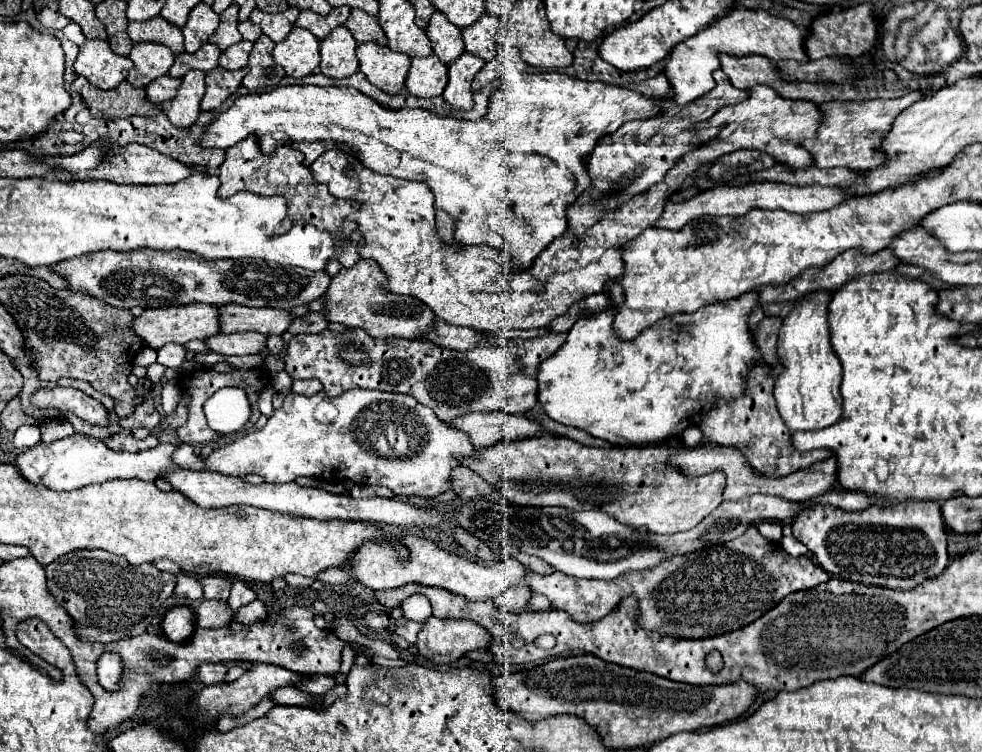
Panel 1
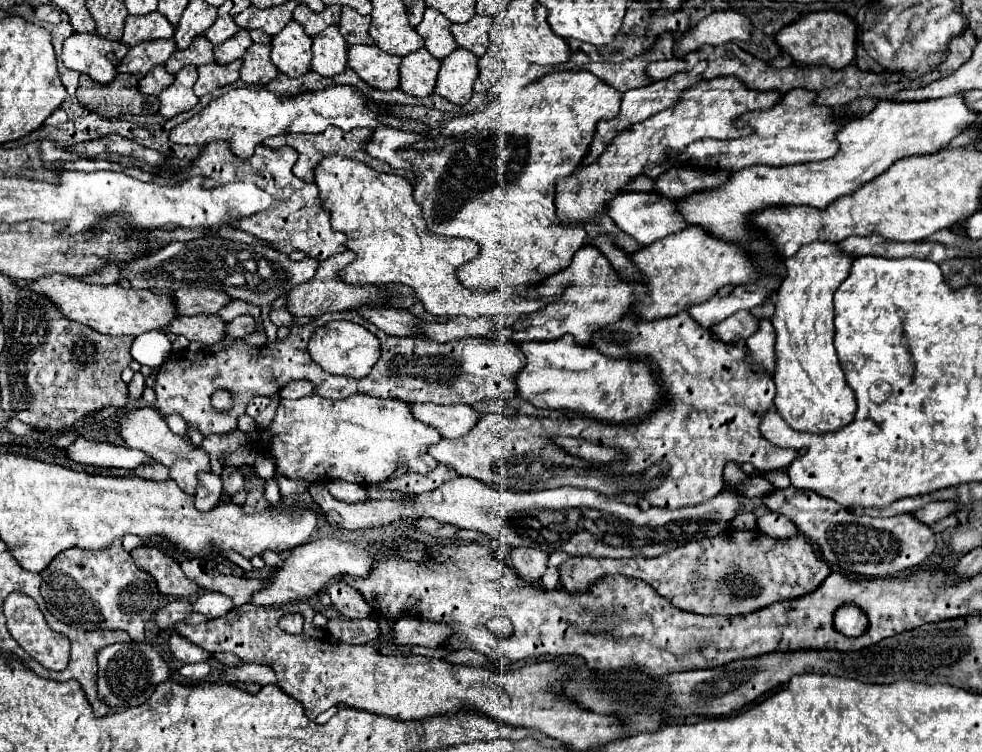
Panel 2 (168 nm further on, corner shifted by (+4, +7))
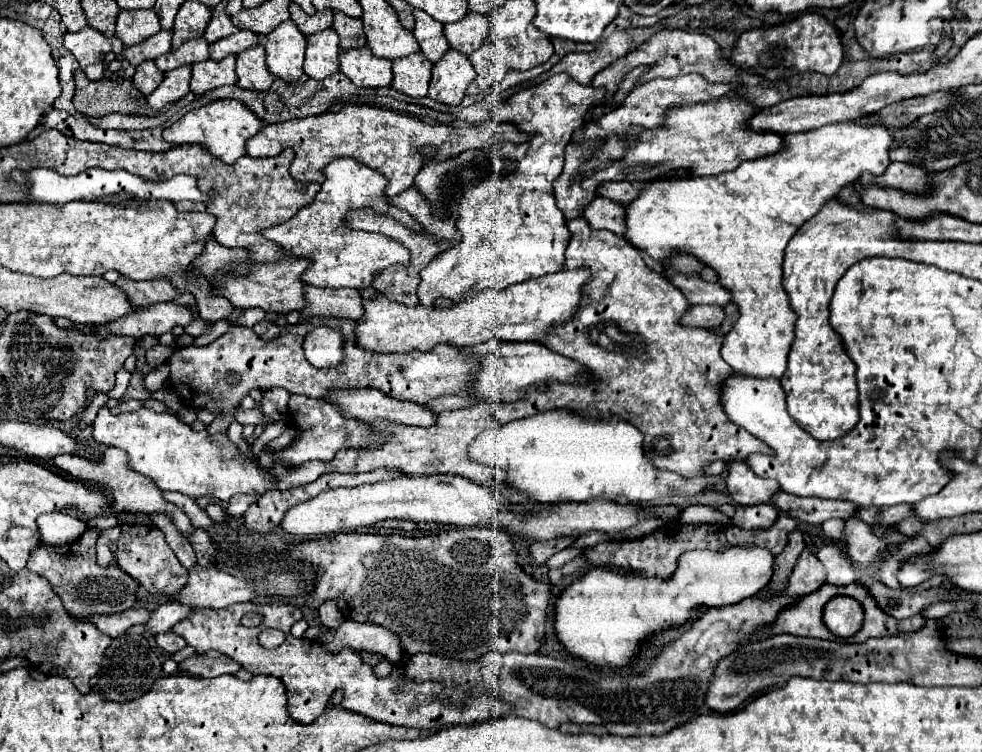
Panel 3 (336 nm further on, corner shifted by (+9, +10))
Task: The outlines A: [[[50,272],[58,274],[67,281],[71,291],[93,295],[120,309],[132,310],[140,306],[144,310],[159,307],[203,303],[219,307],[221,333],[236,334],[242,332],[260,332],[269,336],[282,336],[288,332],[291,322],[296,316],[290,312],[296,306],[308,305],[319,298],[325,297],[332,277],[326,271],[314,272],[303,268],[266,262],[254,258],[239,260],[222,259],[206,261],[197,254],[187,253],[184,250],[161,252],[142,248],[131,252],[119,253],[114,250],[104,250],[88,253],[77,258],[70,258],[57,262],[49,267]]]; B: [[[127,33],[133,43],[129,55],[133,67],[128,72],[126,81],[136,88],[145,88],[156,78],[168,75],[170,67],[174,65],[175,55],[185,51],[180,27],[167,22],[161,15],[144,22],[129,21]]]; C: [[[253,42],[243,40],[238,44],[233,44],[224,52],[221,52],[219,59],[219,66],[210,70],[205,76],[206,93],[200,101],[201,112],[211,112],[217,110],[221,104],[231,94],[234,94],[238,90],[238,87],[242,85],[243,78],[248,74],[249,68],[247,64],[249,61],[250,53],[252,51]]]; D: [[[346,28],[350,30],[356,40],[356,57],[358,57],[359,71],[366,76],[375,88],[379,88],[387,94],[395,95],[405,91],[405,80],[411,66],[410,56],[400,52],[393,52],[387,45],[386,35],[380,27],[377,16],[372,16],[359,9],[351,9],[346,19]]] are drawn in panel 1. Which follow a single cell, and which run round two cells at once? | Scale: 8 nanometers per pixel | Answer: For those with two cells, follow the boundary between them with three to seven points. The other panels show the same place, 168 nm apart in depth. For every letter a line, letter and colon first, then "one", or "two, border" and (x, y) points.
A: two, border (219, 307), (222, 304), (235, 302), (250, 307), (270, 306), (289, 309)
B: two, border (133, 44), (146, 41), (161, 43), (174, 55)
C: two, border (219, 66), (227, 69), (246, 67)
D: two, border (358, 44), (365, 41), (376, 41), (380, 45), (387, 45)

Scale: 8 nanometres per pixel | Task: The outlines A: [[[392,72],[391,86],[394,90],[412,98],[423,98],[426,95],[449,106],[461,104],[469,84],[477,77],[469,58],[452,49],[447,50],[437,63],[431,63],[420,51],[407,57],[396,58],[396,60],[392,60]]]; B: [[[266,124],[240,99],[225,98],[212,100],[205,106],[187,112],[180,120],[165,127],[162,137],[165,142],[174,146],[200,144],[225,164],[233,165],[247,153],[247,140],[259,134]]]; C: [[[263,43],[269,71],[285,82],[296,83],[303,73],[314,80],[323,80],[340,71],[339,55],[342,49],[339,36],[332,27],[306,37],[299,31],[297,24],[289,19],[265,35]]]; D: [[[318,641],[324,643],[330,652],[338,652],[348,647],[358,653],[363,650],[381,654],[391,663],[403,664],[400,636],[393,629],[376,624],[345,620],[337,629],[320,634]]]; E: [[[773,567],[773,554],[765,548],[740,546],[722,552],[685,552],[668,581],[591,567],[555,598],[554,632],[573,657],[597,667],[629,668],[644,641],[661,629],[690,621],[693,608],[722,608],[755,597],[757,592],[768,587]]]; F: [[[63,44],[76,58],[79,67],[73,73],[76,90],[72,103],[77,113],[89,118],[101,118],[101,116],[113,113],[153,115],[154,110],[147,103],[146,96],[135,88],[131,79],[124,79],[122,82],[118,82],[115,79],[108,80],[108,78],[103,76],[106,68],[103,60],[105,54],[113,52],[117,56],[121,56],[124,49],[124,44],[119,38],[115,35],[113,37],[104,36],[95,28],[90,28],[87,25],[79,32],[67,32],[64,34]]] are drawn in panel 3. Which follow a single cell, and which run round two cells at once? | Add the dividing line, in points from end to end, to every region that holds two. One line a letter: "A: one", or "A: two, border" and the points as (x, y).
A: two, border (433, 63), (430, 79), (426, 95)
B: one
C: two, border (306, 37), (302, 63), (304, 72)
D: one
E: one
F: two, border (79, 69), (91, 80), (103, 77)

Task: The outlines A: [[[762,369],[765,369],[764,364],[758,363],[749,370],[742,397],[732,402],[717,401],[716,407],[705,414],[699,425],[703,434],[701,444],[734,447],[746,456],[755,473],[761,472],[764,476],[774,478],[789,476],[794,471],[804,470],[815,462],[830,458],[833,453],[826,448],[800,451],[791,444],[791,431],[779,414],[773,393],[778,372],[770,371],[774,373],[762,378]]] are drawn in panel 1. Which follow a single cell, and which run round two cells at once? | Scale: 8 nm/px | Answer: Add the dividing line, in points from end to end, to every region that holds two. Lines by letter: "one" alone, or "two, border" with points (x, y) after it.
A: one

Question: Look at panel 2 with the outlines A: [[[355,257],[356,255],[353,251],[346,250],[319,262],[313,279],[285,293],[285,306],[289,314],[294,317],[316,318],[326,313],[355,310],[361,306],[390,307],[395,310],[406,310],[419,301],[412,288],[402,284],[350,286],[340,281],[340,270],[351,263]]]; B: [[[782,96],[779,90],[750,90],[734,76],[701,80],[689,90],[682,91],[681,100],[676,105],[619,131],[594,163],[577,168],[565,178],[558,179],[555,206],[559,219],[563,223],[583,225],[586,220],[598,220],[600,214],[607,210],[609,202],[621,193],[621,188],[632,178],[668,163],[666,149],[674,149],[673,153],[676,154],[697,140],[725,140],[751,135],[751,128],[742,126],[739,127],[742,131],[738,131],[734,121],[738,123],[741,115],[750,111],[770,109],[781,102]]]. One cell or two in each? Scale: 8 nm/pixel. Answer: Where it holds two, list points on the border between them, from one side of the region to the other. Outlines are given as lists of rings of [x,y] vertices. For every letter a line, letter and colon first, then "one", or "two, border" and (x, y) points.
A: one
B: one

